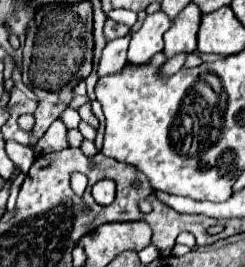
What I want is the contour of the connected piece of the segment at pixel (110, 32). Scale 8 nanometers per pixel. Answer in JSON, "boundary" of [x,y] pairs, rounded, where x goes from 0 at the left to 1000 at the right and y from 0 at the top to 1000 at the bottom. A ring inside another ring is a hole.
{"boundary":[[[437,67],[437,82],[429,82],[429,150],[437,157],[461,150],[461,142],[478,142],[478,135],[510,135],[510,127],[527,127],[527,105],[518,97],[478,90],[453,67]]]}

